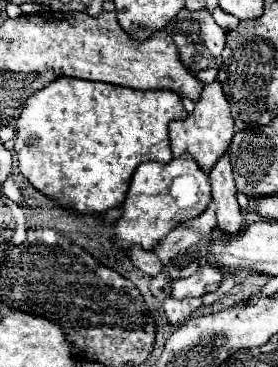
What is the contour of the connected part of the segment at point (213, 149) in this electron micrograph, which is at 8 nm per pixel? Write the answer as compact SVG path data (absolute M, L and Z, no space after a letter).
M215 80L213 84L207 84L199 102L195 104L195 112L187 116L185 120L177 120L169 124L169 138L171 138L171 150L173 156L181 156L183 152L189 152L201 170L211 172L215 160L229 148L233 138L233 118L229 114L229 102L221 90L221 84Z

